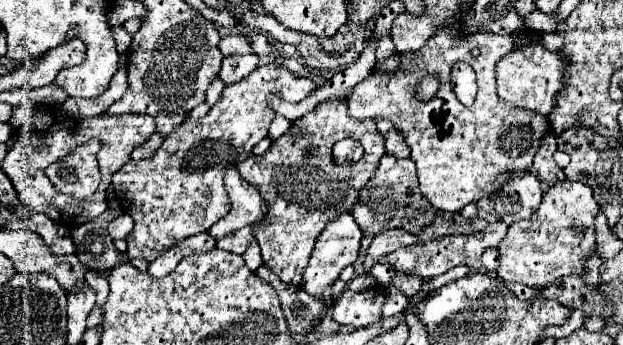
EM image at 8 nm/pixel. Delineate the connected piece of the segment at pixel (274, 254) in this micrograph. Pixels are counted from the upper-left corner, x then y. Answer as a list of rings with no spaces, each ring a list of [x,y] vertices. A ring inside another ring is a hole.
[[[328,99],[312,113],[292,121],[288,133],[274,139],[262,155],[250,155],[238,163],[240,175],[254,185],[266,201],[266,215],[254,225],[254,239],[260,243],[264,263],[290,285],[302,285],[302,271],[308,265],[312,247],[322,229],[358,203],[360,191],[368,185],[384,155],[384,135],[372,119],[354,119],[346,113],[344,101]],[[340,139],[356,139],[364,147],[358,163],[338,165],[332,159],[332,145]]]

